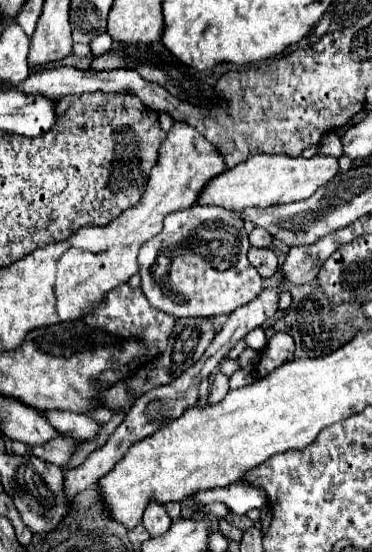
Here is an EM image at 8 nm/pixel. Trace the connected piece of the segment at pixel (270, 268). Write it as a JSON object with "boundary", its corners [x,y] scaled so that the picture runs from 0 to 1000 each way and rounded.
{"boundary":[[[675,447],[669,451],[669,473],[696,491],[702,502],[734,502],[750,487],[739,458],[728,451],[712,451],[712,447]]]}

